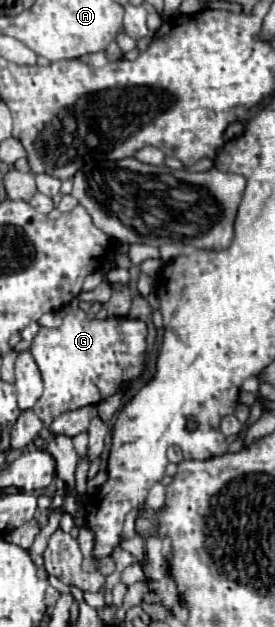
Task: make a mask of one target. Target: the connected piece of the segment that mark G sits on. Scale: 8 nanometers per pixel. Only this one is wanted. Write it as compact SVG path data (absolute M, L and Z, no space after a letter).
M76 310L64 318L60 328L40 328L30 350L44 380L44 394L34 406L36 416L50 426L62 412L98 404L112 396L120 388L120 382L132 382L144 372L144 352L146 324L142 320L88 320L84 310Z

